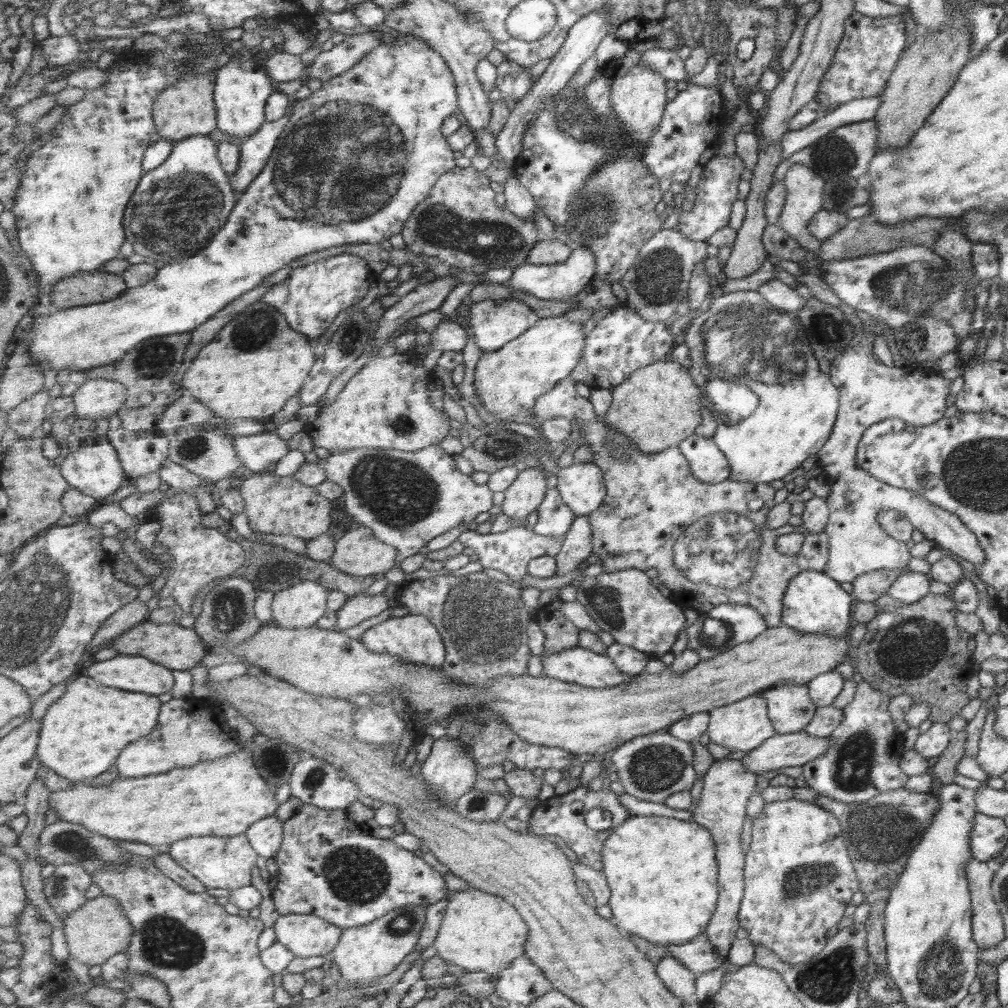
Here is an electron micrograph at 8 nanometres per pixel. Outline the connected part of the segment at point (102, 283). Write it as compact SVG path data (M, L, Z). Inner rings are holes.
M97 270L95 272L77 272L75 276L69 276L55 284L55 292L51 294L53 309L66 310L82 305L99 304L109 302L115 297L128 291L129 286L125 283L124 277L111 272Z

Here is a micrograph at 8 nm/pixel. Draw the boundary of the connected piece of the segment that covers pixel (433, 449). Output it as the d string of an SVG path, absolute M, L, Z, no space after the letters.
M431 445L420 451L407 452L397 449L352 448L329 452L326 459L318 459L318 465L325 470L328 479L341 485L345 490L343 497L345 515L358 526L365 526L385 544L395 546L400 552L398 560L419 554L433 538L473 522L481 512L489 512L493 504L493 491L487 484L473 482L471 474L463 474L457 466L453 455L447 454L440 445Z

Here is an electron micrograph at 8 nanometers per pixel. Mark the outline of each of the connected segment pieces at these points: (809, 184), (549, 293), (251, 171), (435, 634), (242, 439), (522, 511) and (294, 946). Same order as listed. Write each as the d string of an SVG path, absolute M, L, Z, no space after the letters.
M793 163L792 167L789 167L785 171L782 177L782 183L786 193L784 205L782 206L779 217L780 224L778 226L787 233L789 238L795 240L798 246L817 256L817 251L821 247L821 241L809 234L809 231L806 229L806 224L813 214L821 208L825 181L814 172L811 172L804 164Z
M587 246L575 248L571 258L565 264L533 265L529 263L519 266L518 269L514 270L505 285L511 291L519 290L534 295L541 300L572 301L573 297L583 292L585 286L592 282L593 277L595 277L595 271L597 271L595 262L595 254Z
M285 115L273 122L267 120L255 134L242 141L239 168L233 176L229 176L237 198L250 187L271 160L273 150L278 145L289 119L290 116Z
M409 613L404 617L390 617L367 629L361 636L362 643L373 652L387 653L402 661L416 665L443 667L446 661L446 644L439 629L426 616Z
M267 430L234 437L234 445L244 466L253 471L253 474L263 473L271 464L278 464L290 451L286 440Z
M529 466L520 471L517 480L504 492L503 512L512 519L512 527L528 526L527 518L535 512L547 494L547 478L541 469Z
M314 914L280 915L275 924L277 938L297 957L325 956L335 950L344 929Z

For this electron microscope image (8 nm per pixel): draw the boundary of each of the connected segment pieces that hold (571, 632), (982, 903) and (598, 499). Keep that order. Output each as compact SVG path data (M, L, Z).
M557 599L538 607L534 619L546 632L544 654L555 654L578 646L581 629L577 628L562 611L565 600Z
M971 858L963 869L970 892L970 927L979 951L995 946L1004 937L1002 918L993 902L990 884L993 872L986 864Z
M594 462L563 467L559 472L559 492L577 517L589 516L608 495L604 472Z

